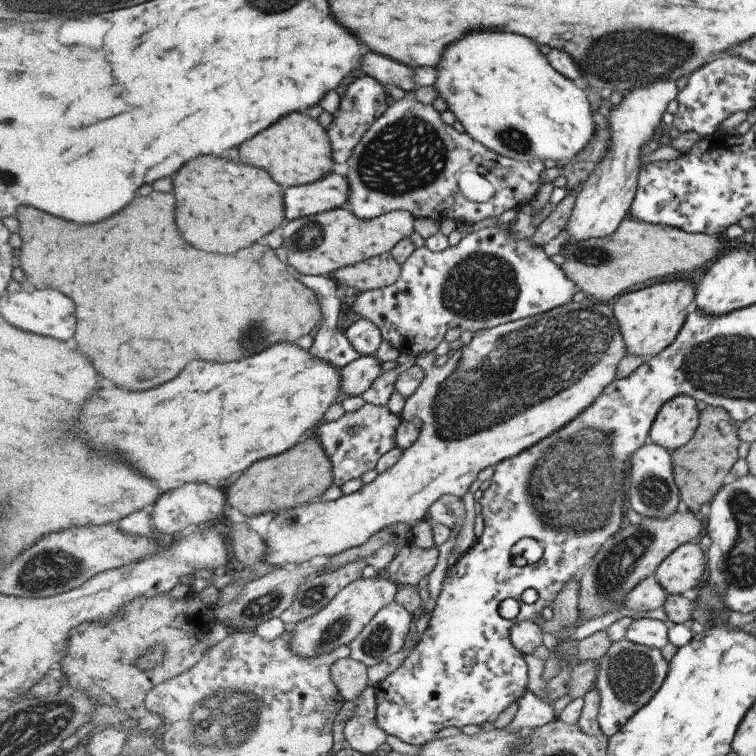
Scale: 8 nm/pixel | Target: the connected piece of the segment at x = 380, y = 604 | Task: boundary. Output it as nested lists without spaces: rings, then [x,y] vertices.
[[[376,573],[371,578],[360,578],[345,587],[335,598],[333,602],[324,608],[319,614],[312,616],[290,627],[291,650],[299,656],[319,656],[327,654],[339,648],[339,646],[351,644],[357,635],[389,604],[393,604],[400,586],[395,584],[390,577],[382,578],[383,573]]]

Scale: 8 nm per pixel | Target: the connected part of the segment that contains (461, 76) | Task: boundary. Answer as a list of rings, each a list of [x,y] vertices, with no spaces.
[[[475,32],[473,36],[465,36],[461,44],[453,44],[449,56],[443,58],[436,71],[434,87],[469,136],[507,158],[527,162],[554,160],[564,164],[581,154],[597,134],[596,110],[593,110],[586,90],[555,72],[539,52],[539,46],[525,36],[507,32]]]

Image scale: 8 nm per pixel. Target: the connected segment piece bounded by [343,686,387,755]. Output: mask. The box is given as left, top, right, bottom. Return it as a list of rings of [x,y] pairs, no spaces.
[[[367,686],[353,702],[355,712],[343,730],[347,745],[361,754],[373,754],[387,742],[387,732],[377,722],[374,687]]]

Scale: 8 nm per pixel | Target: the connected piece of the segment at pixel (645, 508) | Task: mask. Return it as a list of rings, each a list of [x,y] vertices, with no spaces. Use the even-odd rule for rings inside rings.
[[[653,442],[641,446],[633,456],[633,470],[629,472],[629,502],[642,517],[667,518],[682,508],[679,487],[674,477],[673,457],[670,450]]]

